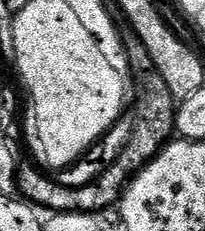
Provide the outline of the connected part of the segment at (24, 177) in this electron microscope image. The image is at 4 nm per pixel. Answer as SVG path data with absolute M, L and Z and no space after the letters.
M124 23L118 29L122 54L128 60L128 69L136 80L136 105L141 109L140 117L135 118L136 126L134 135L129 141L124 142L116 161L109 164L89 185L80 185L72 189L62 183L54 183L54 179L39 164L21 160L16 171L16 187L19 196L33 207L41 210L48 209L49 214L54 213L94 213L103 214L103 209L108 209L119 202L123 192L128 187L129 181L163 151L165 145L173 140L176 133L176 111L178 102L172 96L170 87L166 87L166 79L154 67L154 59L150 59L150 51L146 51L146 43L138 39L132 26Z

